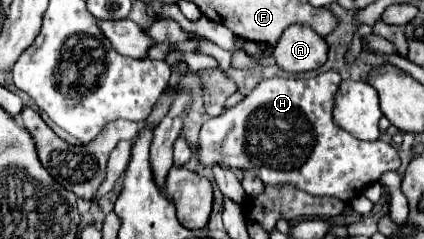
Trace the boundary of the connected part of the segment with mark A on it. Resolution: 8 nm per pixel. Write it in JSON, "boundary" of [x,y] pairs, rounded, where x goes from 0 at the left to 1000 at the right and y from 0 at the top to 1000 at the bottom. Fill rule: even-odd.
{"boundary":[[[717,105],[679,113],[642,213],[656,280],[679,305],[712,305],[759,280],[769,264],[769,222],[774,188],[764,155]]]}

